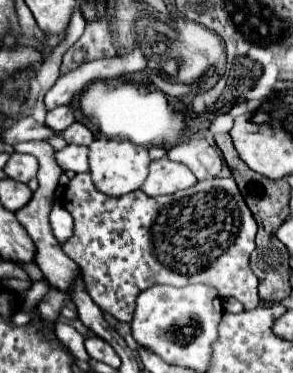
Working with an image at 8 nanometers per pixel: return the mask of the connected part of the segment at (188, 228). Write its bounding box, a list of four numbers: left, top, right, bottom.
[59,173,259,323]

